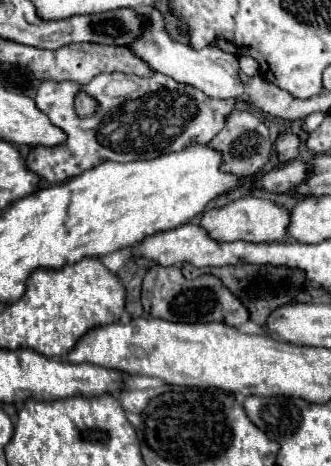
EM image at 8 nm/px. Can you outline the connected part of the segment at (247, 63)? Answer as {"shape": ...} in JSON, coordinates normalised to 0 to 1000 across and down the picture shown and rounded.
{"shape":[[[728,120],[728,124],[722,124],[722,150],[728,150],[734,159],[746,159],[746,163],[776,163],[782,137],[776,137],[758,120]]]}

